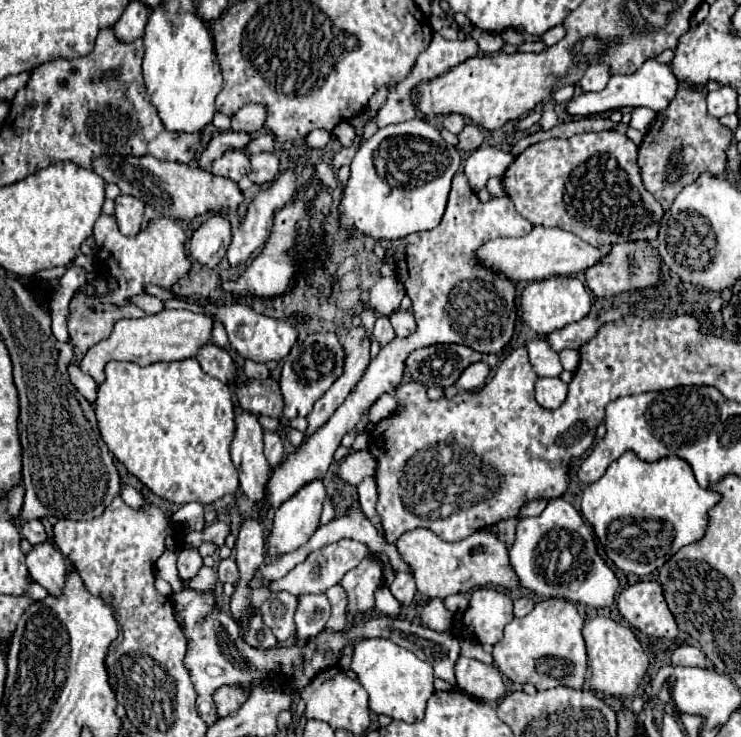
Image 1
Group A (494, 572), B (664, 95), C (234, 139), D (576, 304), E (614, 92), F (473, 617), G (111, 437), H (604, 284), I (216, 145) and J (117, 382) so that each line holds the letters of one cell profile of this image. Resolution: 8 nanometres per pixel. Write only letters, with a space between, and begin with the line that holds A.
A
B E
C I
D
F
G J
H

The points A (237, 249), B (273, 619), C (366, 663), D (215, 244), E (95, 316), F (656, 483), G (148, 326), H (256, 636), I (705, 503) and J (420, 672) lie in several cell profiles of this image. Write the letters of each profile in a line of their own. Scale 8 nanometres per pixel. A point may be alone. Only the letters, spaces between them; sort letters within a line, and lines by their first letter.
A
B
C J
D
E
F I
G
H

